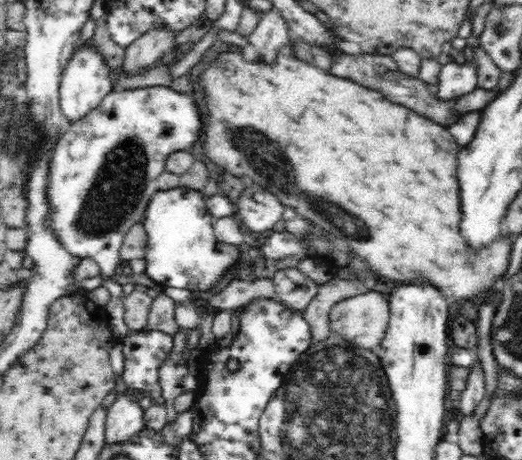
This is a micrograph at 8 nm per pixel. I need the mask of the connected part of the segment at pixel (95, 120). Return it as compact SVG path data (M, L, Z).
M148 86L146 88L136 88L132 90L115 89L111 90L101 101L98 106L95 106L84 118L78 121L71 121L68 130L58 140L56 148L54 148L52 163L50 163L50 176L48 185L48 199L50 199L50 205L52 205L52 214L48 218L50 227L56 231L58 239L64 243L64 247L68 249L72 254L78 255L84 258L91 258L100 267L101 279L103 280L103 286L105 286L111 296L110 301L105 306L108 311L109 326L112 333L117 338L124 338L124 336L130 334L131 329L126 325L124 319L124 307L122 293L122 286L114 280L114 274L118 273L121 268L121 262L119 260L118 249L122 244L124 235L130 230L136 223L141 222L146 205L150 200L150 197L159 189L157 185L158 175L161 175L165 171L165 160L166 157L174 151L184 150L190 148L196 144L201 134L201 123L200 115L194 98L190 93L178 92L172 90L170 87L165 86Z

